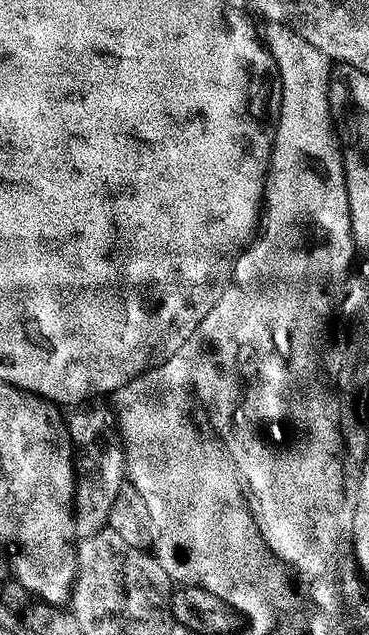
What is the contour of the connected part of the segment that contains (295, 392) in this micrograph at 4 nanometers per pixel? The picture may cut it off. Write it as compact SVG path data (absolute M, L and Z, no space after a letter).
M270 24L265 28L267 30L266 34L264 30L264 42L270 51L273 65L276 67L276 74L278 70L278 82L282 85L282 99L278 102L278 127L273 127L272 130L270 169L266 176L264 209L260 214L260 233L234 259L232 263L232 277L221 287L217 304L212 308L212 312L208 312L208 316L204 316L204 320L200 320L200 324L188 336L188 340L184 340L184 344L180 344L180 348L176 348L176 352L172 352L172 356L168 356L168 360L164 360L158 366L153 366L152 369L146 370L140 376L136 376L131 382L119 387L112 394L112 400L114 400L114 414L112 413L112 418L116 423L116 434L118 430L119 436L122 437L122 450L120 446L120 454L124 459L124 478L129 485L136 488L136 492L140 492L140 497L144 499L144 504L148 507L148 516L152 516L152 553L158 559L160 568L164 568L164 572L168 572L168 576L172 580L188 580L189 585L202 586L208 592L212 592L212 596L220 596L220 600L224 600L232 608L236 608L239 614L243 616L246 614L258 614L258 610L286 610L286 594L330 594L330 590L326 590L326 586L330 586L330 582L334 582L334 566L326 566L326 562L334 562L334 558L326 558L326 546L334 546L334 542L338 542L338 510L342 510L342 500L348 496L346 478L342 475L342 470L344 471L344 455L342 452L342 433L338 427L338 407L340 402L336 397L335 391L331 387L330 391L318 379L318 358L314 355L314 350L318 350L322 346L322 337L325 336L326 329L330 326L330 317L333 314L335 317L336 314L336 298L330 295L330 290L326 287L326 278L330 278L333 274L341 272L342 253L345 252L346 246L348 250L348 247L351 245L350 224L344 217L344 187L342 184L340 150L336 145L334 131L330 125L330 109L326 104L328 64L322 53L316 48L312 48L312 44L308 44L308 40L301 38L296 31L287 30L286 27L277 24Z

